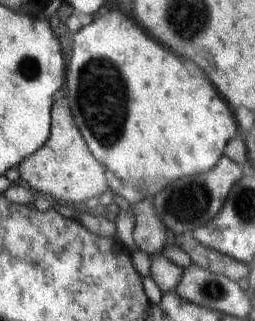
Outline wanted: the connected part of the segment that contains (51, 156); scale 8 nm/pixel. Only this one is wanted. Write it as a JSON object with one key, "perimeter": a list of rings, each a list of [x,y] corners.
{"perimeter":[[[66,90],[58,92],[56,104],[53,110],[53,135],[49,143],[40,152],[24,160],[19,167],[22,179],[30,187],[47,195],[51,195],[60,201],[72,202],[76,206],[81,202],[88,202],[96,196],[102,197],[111,190],[108,178],[108,169],[94,156],[82,130],[78,128],[72,108],[70,108],[69,96]]]}

